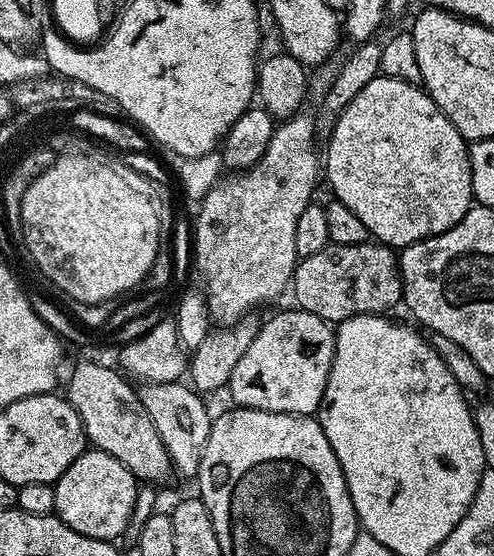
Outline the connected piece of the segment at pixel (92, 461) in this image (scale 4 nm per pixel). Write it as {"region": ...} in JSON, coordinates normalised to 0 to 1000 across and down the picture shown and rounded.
{"region":[[[176,806],[148,835],[107,869],[113,885],[109,924],[154,957],[186,964],[194,971],[239,971],[255,959],[275,906],[281,869],[271,853],[219,813]]]}

